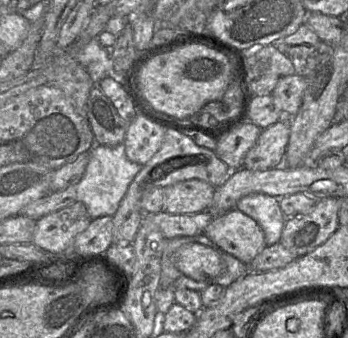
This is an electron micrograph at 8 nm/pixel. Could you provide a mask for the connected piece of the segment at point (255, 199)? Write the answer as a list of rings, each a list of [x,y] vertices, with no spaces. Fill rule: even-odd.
[[[262,193],[249,194],[241,198],[235,208],[258,223],[266,246],[280,243],[286,217],[280,210],[279,199]]]

